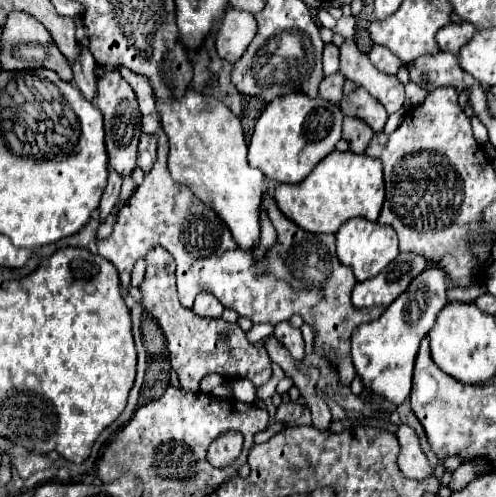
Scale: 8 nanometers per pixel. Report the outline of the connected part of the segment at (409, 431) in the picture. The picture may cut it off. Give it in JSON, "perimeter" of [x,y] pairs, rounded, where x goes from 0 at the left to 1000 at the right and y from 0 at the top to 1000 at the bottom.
{"perimeter":[[[808,855],[804,867],[800,867],[800,883],[804,883],[804,895],[808,895],[808,911],[804,911],[808,952],[817,960],[841,964],[841,968],[869,960],[873,940],[865,936],[865,924],[849,903],[845,875],[837,871],[837,863],[829,855]]]}

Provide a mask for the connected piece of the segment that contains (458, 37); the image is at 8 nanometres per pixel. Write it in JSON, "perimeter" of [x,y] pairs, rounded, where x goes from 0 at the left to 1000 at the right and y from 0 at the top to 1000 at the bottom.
{"perimeter":[[[909,46],[909,50],[893,54],[893,58],[885,58],[885,66],[881,66],[881,87],[885,87],[889,103],[905,103],[905,107],[921,111],[925,99],[929,99],[942,82],[950,82],[950,74],[958,70],[958,62],[962,62],[962,58],[958,58],[950,46],[929,46],[929,50]]]}

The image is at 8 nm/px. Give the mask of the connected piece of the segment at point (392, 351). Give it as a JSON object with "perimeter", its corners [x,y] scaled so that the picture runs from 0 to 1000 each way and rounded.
{"perimeter":[[[865,533],[829,573],[772,626],[760,646],[728,654],[708,678],[708,714],[720,755],[740,779],[804,815],[825,799],[837,714],[849,682],[877,654],[885,626],[901,614],[901,565],[889,533]]]}

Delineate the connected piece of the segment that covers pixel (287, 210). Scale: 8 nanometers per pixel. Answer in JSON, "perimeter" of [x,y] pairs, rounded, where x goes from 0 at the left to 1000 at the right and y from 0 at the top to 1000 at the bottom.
{"perimeter":[[[671,304],[603,372],[558,372],[554,404],[575,437],[627,469],[679,469],[708,437],[760,445],[776,396],[772,332],[756,316],[708,304]]]}

